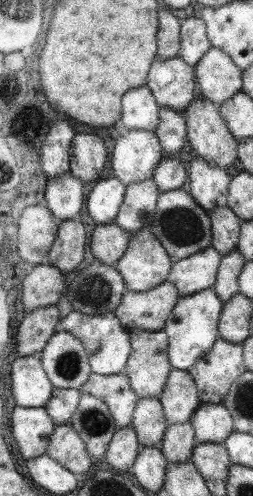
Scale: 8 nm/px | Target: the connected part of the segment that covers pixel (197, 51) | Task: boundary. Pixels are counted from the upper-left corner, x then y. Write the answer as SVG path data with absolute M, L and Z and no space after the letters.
M195 16L184 21L182 29L183 49L179 58L195 66L211 49L211 40L207 36L207 25Z

